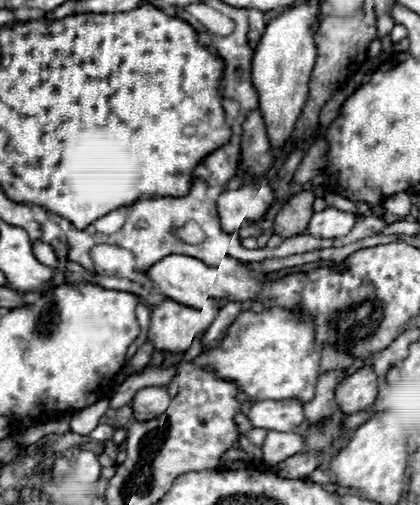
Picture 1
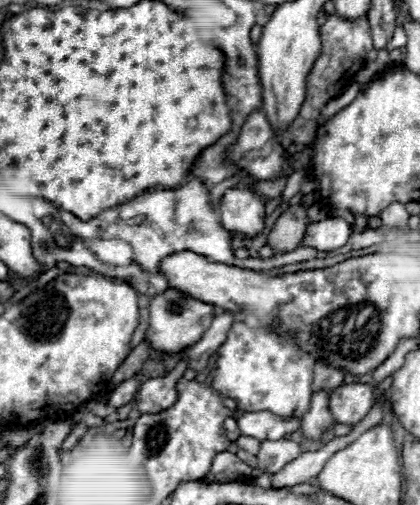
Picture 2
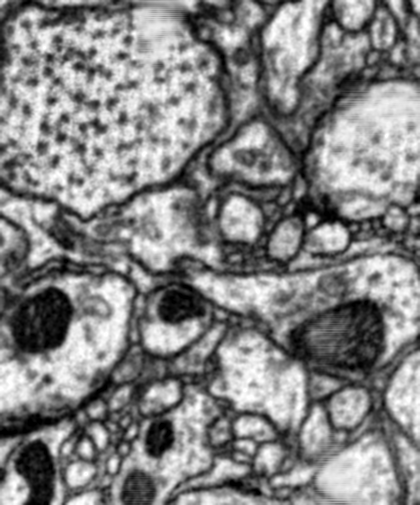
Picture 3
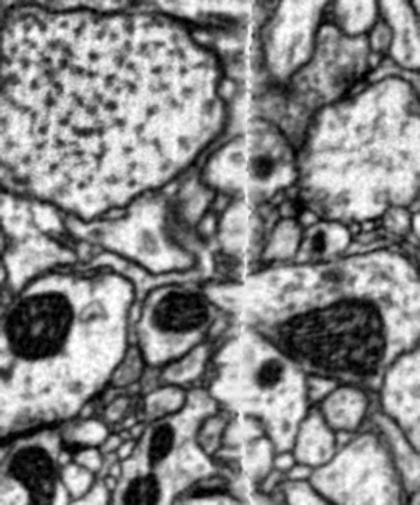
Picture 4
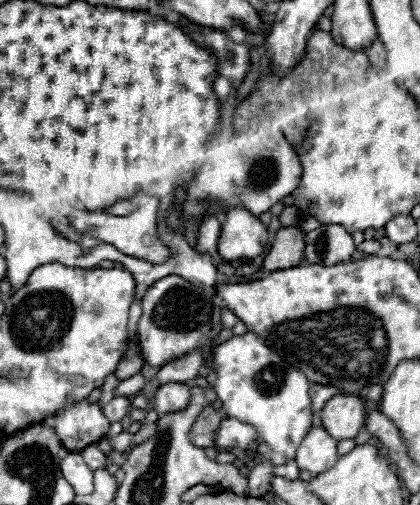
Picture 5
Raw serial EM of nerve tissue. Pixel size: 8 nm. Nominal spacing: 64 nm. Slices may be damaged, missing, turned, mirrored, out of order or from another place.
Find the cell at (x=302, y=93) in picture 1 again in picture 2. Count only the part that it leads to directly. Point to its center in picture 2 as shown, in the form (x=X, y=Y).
(x=291, y=42)

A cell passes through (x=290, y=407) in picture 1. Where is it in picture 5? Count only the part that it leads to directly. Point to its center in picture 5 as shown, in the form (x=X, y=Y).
(x=232, y=434)

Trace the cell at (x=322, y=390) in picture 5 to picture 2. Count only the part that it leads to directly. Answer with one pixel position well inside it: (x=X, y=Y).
(x=327, y=378)

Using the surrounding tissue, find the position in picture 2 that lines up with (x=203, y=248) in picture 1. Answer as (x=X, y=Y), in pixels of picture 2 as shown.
(x=206, y=242)

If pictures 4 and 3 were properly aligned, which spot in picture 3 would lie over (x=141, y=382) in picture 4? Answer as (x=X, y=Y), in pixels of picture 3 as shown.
(x=141, y=378)

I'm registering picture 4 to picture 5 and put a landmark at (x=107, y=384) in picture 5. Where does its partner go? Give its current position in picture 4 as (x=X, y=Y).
(x=104, y=389)

